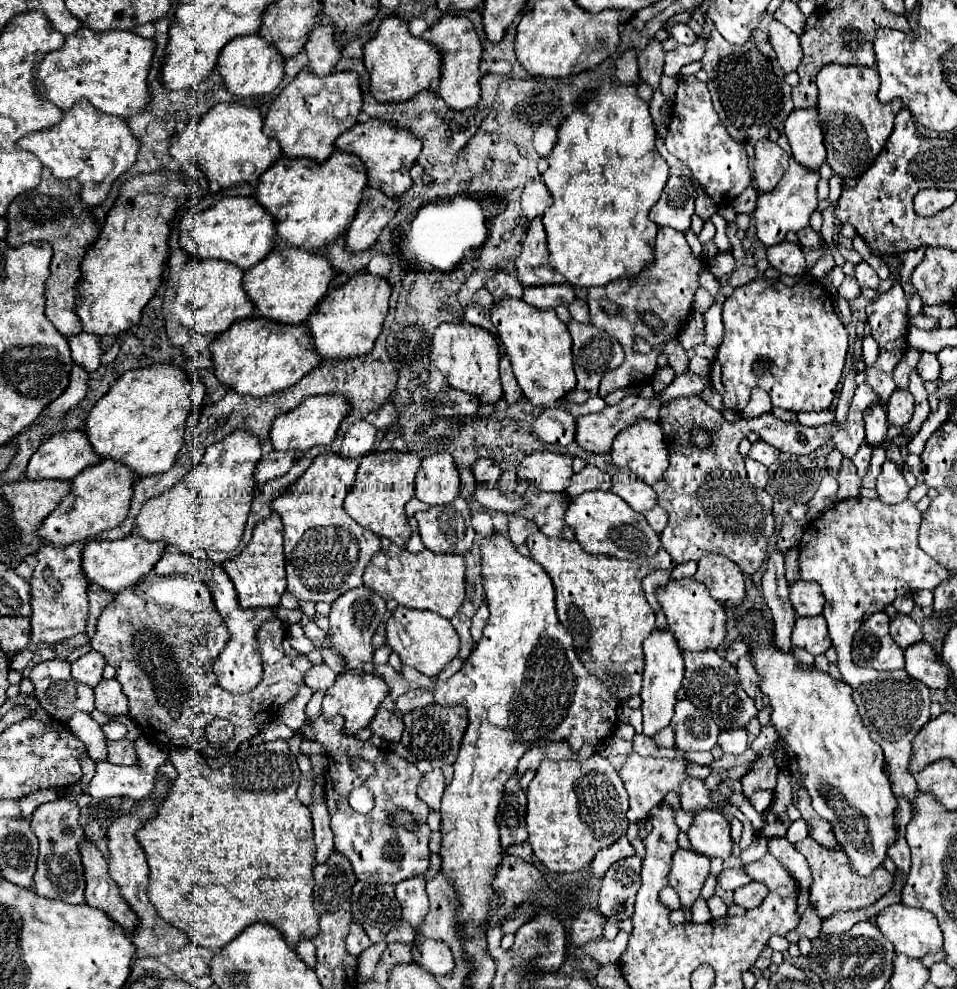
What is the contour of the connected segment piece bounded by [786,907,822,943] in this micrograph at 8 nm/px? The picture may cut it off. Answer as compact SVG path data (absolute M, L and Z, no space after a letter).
M808 907L804 911L804 915L800 917L800 923L798 923L798 929L792 929L792 933L786 935L786 939L790 943L798 943L802 937L806 939L816 939L818 933L820 933L820 925L822 925L822 919L816 915L816 911L812 907Z

